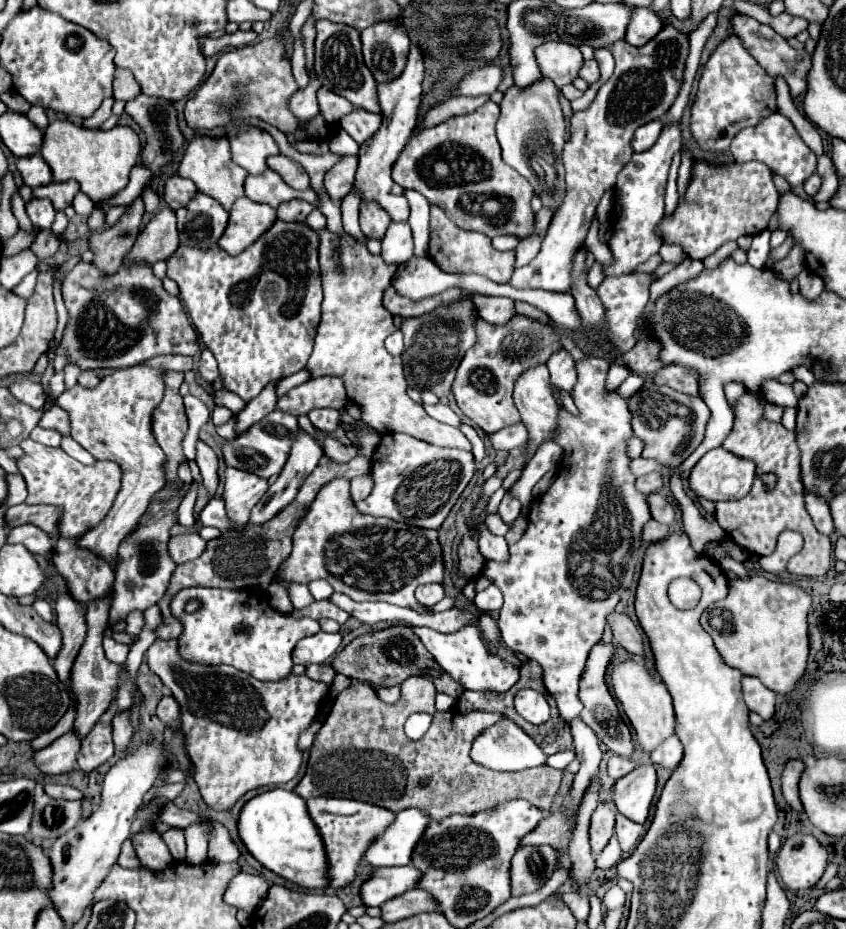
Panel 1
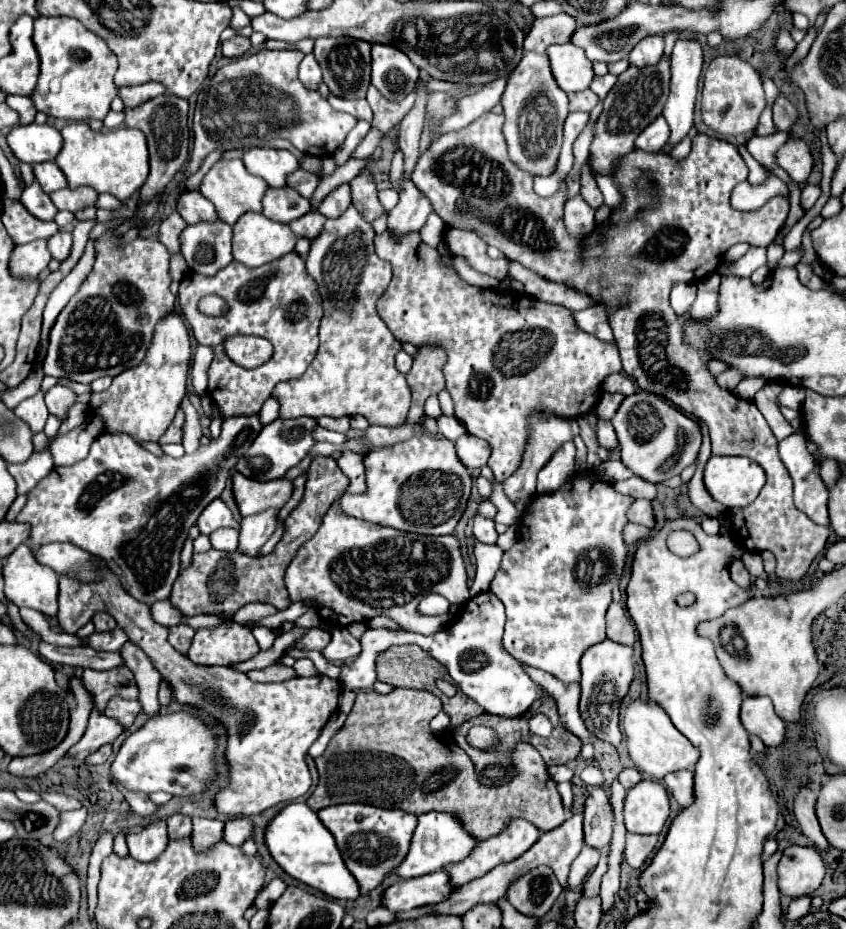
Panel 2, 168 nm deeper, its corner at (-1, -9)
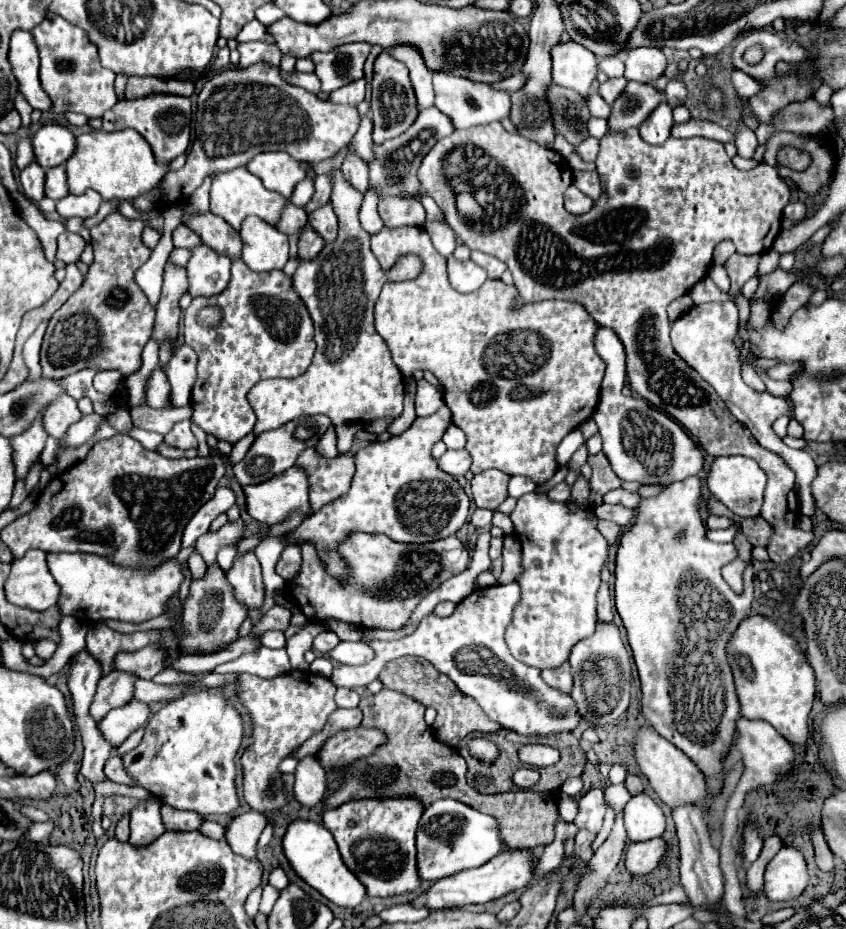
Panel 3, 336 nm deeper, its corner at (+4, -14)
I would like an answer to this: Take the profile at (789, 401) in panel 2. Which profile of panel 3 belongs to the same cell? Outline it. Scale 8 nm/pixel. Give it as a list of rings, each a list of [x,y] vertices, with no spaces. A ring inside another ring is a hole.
[[[712,302],[712,304],[698,304],[692,306],[684,316],[674,320],[672,324],[672,348],[680,358],[692,366],[714,390],[718,396],[726,402],[728,410],[754,434],[754,438],[768,450],[776,452],[786,460],[786,464],[796,472],[796,494],[798,494],[798,504],[800,504],[800,514],[812,516],[814,512],[814,498],[810,494],[810,482],[816,476],[816,462],[808,452],[788,448],[774,432],[772,432],[772,422],[778,416],[789,415],[790,407],[788,402],[780,396],[772,396],[768,392],[756,392],[750,386],[746,386],[740,378],[740,368],[742,368],[742,352],[736,346],[736,336],[738,336],[738,308],[732,302]]]

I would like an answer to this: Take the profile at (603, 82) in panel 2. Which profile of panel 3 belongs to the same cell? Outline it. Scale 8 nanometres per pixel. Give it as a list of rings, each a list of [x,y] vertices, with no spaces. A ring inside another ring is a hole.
[[[612,78],[612,80],[604,82],[604,84],[600,84],[600,90],[598,92],[600,92],[600,96],[608,104],[612,104],[612,100],[616,100],[616,96],[620,96],[620,92],[624,92],[626,84],[628,84],[626,78]]]

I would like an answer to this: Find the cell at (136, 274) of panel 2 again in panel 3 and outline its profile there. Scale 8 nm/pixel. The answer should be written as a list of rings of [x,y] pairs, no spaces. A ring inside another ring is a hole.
[[[114,212],[90,230],[94,264],[82,288],[74,292],[48,322],[40,350],[44,378],[64,378],[94,366],[99,371],[118,370],[127,377],[141,367],[142,348],[152,336],[154,322],[154,308],[134,282],[134,272],[152,254],[142,242],[144,226],[142,220],[128,220]]]

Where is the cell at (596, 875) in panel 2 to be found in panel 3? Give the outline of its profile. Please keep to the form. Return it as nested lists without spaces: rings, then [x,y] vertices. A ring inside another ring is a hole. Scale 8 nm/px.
[[[624,782],[616,786],[608,786],[604,792],[606,792],[606,802],[614,808],[614,812],[620,812],[624,804],[630,800],[630,792],[626,790]]]

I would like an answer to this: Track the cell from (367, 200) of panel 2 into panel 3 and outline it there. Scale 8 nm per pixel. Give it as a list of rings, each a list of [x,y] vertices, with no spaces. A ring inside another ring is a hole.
[[[352,150],[346,152],[346,158],[342,162],[342,172],[354,188],[358,188],[360,192],[368,190],[368,166],[356,152]]]

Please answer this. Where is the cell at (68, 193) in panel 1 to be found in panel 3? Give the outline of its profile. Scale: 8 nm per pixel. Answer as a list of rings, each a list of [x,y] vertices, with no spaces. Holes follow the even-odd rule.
[[[86,190],[84,194],[76,196],[76,194],[68,194],[66,198],[58,200],[56,202],[56,210],[62,218],[72,218],[72,216],[78,216],[78,218],[90,218],[98,212],[100,208],[100,202],[102,202],[102,196],[94,190]]]

